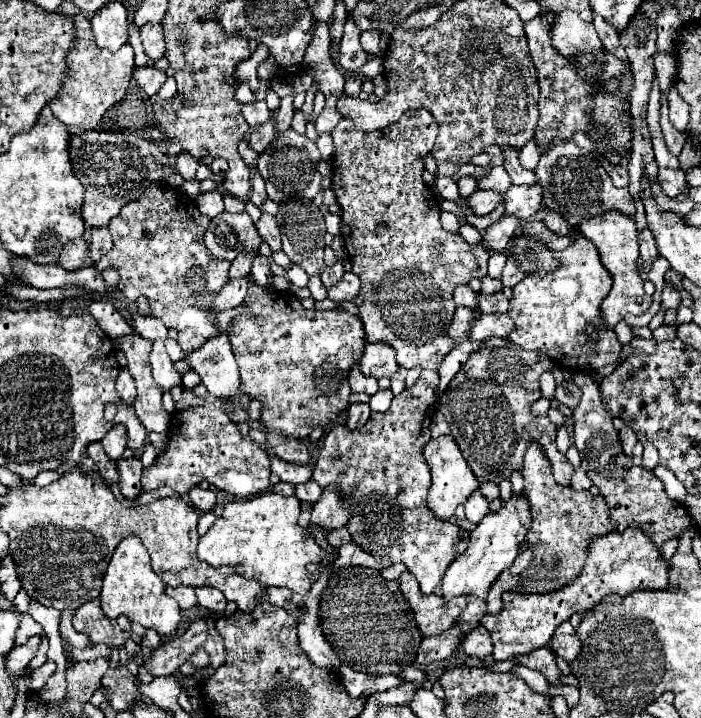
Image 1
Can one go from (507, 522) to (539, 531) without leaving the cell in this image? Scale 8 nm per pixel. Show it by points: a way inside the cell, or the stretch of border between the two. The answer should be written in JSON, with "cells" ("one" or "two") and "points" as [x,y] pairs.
{"cells":"two","points":[[524,494],[526,500],[529,502],[530,511],[530,527],[526,536],[525,544]]}

